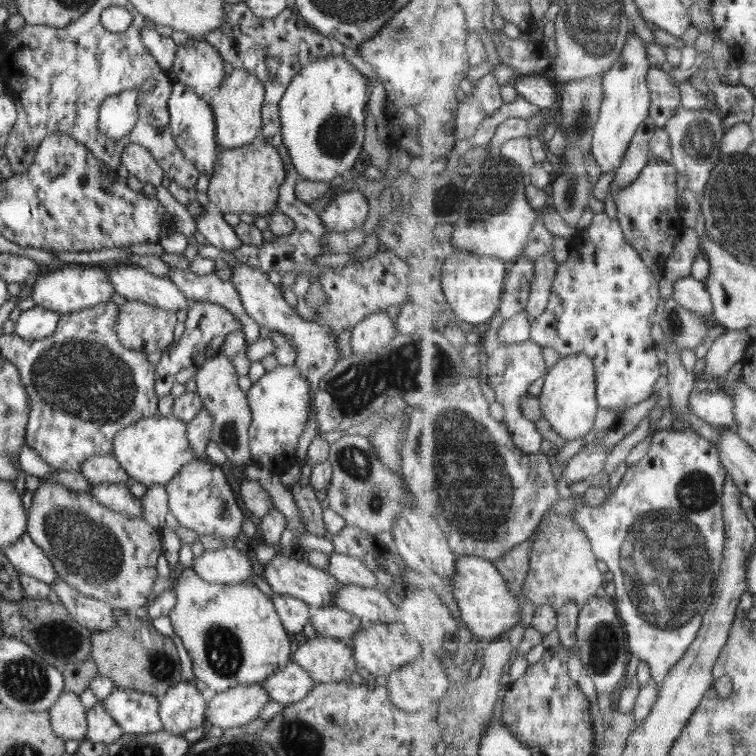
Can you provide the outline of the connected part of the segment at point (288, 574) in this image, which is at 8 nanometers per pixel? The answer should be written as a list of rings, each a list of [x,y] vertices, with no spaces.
[[[274,555],[268,564],[259,568],[259,572],[275,594],[293,596],[298,600],[303,600],[310,608],[329,607],[335,599],[335,592],[339,589],[339,580],[328,570],[316,568],[310,563],[300,562],[295,555],[289,558]]]

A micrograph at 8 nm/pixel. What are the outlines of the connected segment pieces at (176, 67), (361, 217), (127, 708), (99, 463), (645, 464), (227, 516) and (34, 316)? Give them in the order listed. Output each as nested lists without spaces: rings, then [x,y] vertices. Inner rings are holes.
[[[197,40],[192,43],[184,43],[177,47],[172,66],[178,82],[188,85],[197,95],[212,100],[220,90],[220,85],[225,81],[229,68],[224,62],[216,47],[209,42]]]
[[[352,189],[336,194],[318,214],[329,232],[343,233],[363,226],[369,205],[361,191]]]
[[[117,687],[102,703],[124,733],[143,735],[163,729],[159,701],[157,695]]]
[[[97,455],[88,458],[82,465],[80,471],[92,485],[96,484],[118,484],[131,482],[131,478],[124,468],[120,468],[112,455]]]
[[[687,428],[684,430],[658,430],[654,433],[649,452],[636,466],[629,468],[619,487],[611,493],[609,500],[600,506],[592,506],[588,501],[580,501],[579,507],[571,513],[584,527],[588,536],[592,539],[596,554],[600,560],[606,561],[610,570],[614,573],[616,584],[616,600],[619,612],[627,623],[630,635],[630,644],[633,656],[649,662],[652,667],[652,677],[657,678],[661,690],[666,684],[667,676],[676,668],[677,664],[687,655],[700,633],[703,631],[706,615],[716,603],[717,592],[721,576],[723,575],[723,562],[727,555],[727,521],[725,520],[724,493],[728,484],[728,468],[724,467],[723,454],[719,446],[712,443],[710,438],[702,436],[698,430]]]
[[[198,459],[180,469],[165,485],[167,488],[169,511],[176,517],[180,526],[194,530],[197,534],[220,534],[226,538],[242,537],[242,522],[247,516],[238,505],[220,466],[207,459]]]
[[[36,305],[32,309],[22,311],[15,322],[14,334],[28,341],[48,339],[58,327],[60,313],[46,310]]]

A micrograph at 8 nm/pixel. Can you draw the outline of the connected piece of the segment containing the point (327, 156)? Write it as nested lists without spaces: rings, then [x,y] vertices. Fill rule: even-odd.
[[[336,48],[332,54],[305,66],[286,87],[279,101],[280,136],[288,149],[293,168],[299,172],[300,178],[330,182],[338,174],[346,175],[354,167],[363,152],[362,144],[365,140],[364,120],[370,95],[370,86],[366,78]]]

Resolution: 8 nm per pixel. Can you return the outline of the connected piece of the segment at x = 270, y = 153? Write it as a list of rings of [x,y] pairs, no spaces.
[[[259,136],[249,145],[220,151],[215,171],[209,177],[209,202],[222,213],[239,215],[247,212],[266,217],[277,210],[280,185],[285,181],[285,176],[287,170],[278,149]]]

